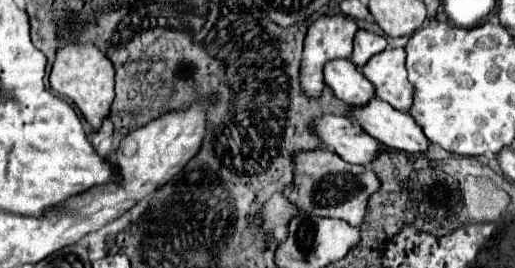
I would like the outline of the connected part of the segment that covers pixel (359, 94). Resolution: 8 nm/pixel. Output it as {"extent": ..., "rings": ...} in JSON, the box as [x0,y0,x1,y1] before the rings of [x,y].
{"extent":[324,60,374,104],"rings":[[[330,60],[324,66],[324,84],[346,104],[364,104],[374,98],[374,88],[352,60]]]}

